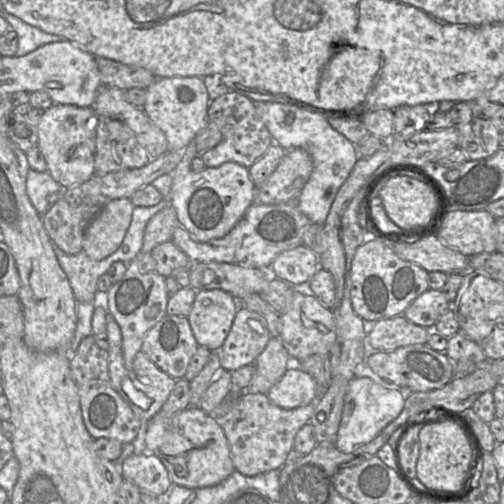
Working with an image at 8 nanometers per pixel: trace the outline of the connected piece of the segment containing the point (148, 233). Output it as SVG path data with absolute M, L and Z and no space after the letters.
M171 205L157 212L146 225L141 253L149 253L157 245L170 241L178 225L176 211Z

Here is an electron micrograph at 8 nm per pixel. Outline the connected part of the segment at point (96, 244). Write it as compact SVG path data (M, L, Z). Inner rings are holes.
M130 198L114 199L102 208L83 237L83 251L90 259L101 261L119 248L130 226L133 209Z

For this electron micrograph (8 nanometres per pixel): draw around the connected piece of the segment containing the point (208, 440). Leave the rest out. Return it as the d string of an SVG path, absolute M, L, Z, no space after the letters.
M199 406L175 414L158 413L147 422L146 450L159 457L173 484L204 488L219 484L235 470L228 440L221 423Z

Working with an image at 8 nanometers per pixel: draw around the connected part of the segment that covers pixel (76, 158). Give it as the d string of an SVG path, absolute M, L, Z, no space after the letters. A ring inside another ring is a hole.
M53 104L46 109L38 129L38 147L43 154L47 171L63 188L71 188L89 180L95 173L96 128L98 115L93 107L78 107L71 104Z

